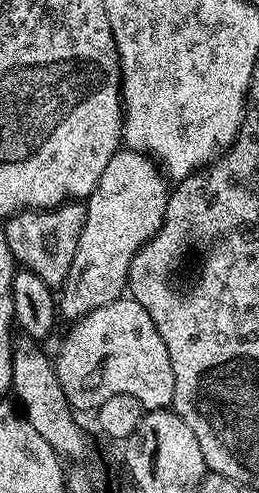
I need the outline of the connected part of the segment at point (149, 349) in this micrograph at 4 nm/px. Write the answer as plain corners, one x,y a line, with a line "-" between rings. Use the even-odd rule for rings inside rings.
118,298
107,306
99,306
99,310
91,310
70,328
73,329
66,334
57,356
55,352
55,367
65,402
74,413
92,413
101,408
107,398
115,398
115,394
131,394
131,398
140,402
145,410
165,410
172,405
175,374
171,370
171,358
167,358
167,346
163,346
163,338
159,338
151,314
147,314
139,302
132,298

